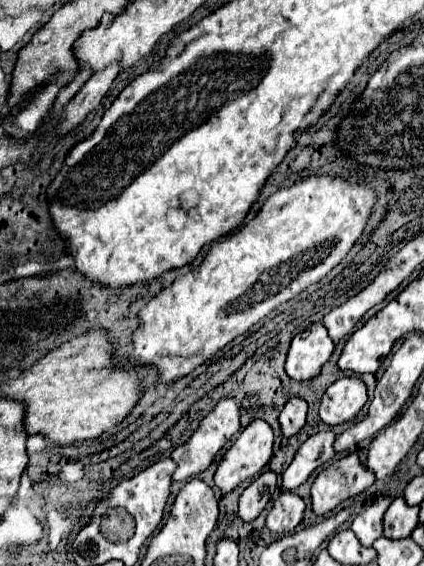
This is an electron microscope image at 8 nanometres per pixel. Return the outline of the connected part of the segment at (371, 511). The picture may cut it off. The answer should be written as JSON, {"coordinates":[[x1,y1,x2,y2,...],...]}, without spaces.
{"coordinates":[[384,498,380,502,374,502,370,506,366,506,354,520,352,520,352,530,356,534,356,538,364,544,364,546,372,546,376,538,382,536,382,518,384,512,388,510,392,498]]}

